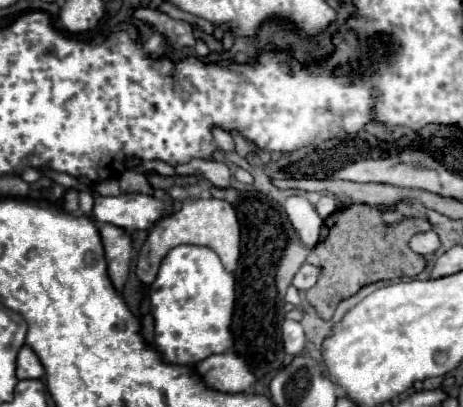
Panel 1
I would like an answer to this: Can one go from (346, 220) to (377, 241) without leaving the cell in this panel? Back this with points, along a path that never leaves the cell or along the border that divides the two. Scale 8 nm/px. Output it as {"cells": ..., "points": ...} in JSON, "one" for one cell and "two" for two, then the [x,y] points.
{"cells":"one","points":[[362,233]]}

